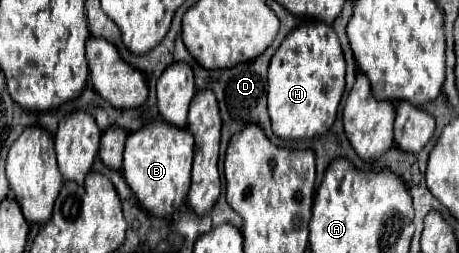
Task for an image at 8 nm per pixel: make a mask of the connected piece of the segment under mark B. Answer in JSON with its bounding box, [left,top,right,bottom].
[122,120,192,218]

